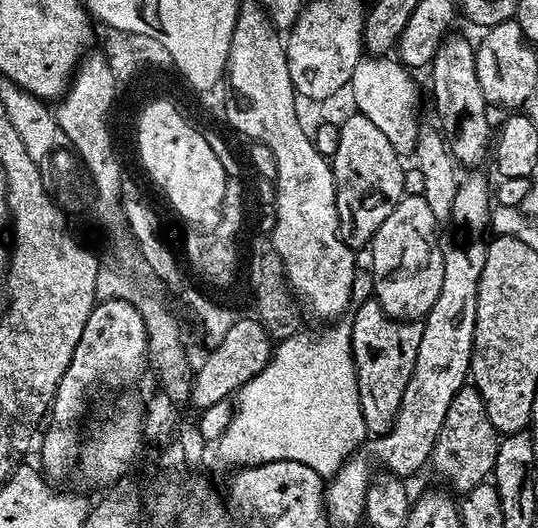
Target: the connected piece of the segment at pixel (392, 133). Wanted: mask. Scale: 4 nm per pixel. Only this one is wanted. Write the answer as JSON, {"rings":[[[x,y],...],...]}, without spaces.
{"rings":[[[365,56],[355,66],[349,85],[354,109],[367,117],[387,137],[397,154],[402,156],[416,151],[417,138],[421,131],[419,92],[410,74],[412,73],[394,57]]]}

